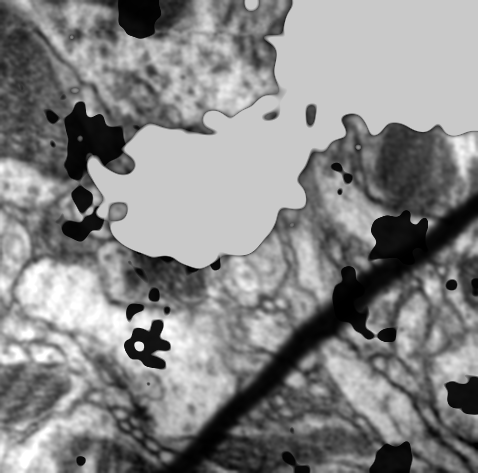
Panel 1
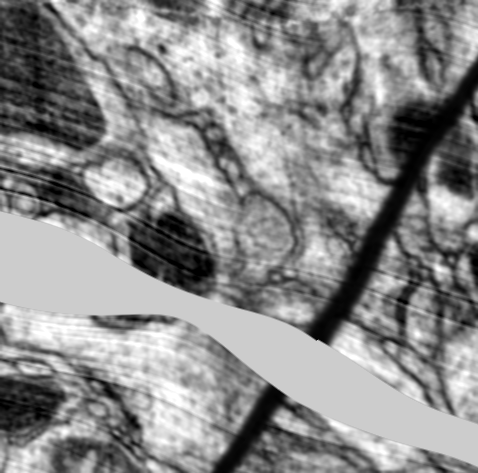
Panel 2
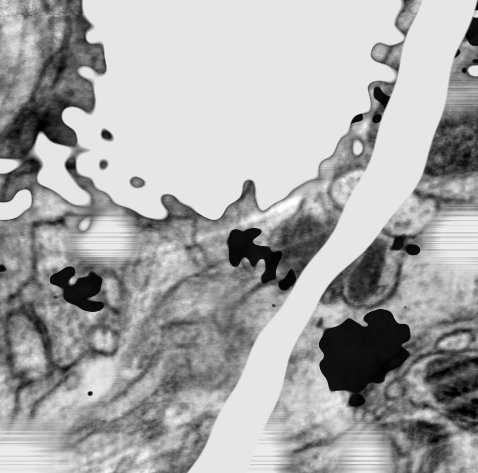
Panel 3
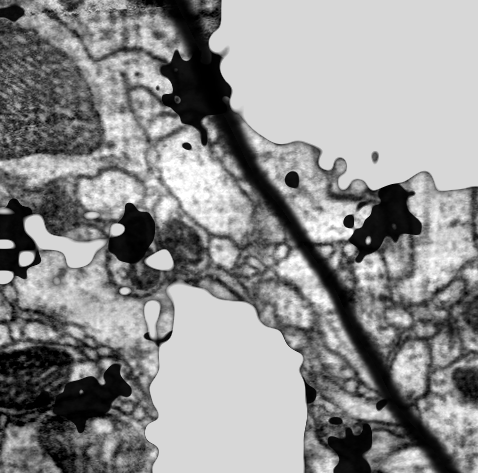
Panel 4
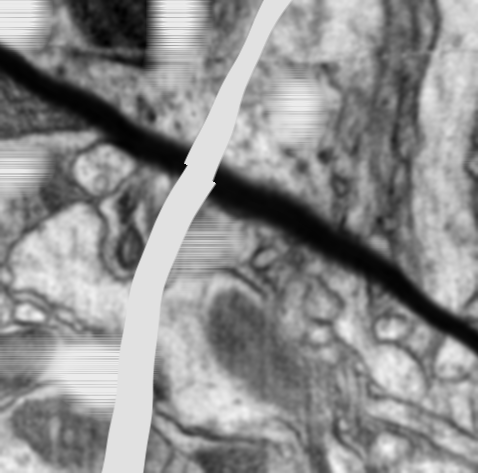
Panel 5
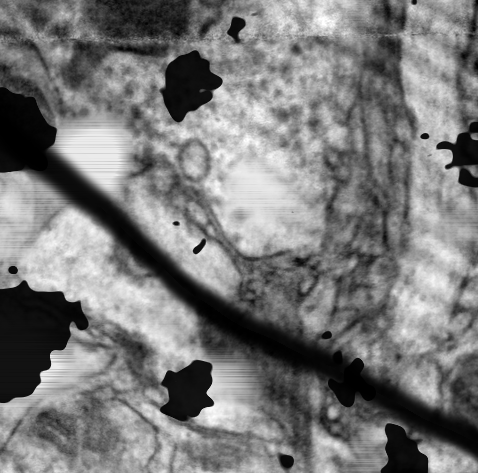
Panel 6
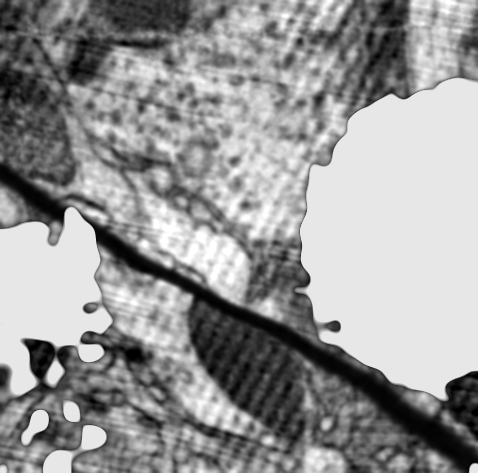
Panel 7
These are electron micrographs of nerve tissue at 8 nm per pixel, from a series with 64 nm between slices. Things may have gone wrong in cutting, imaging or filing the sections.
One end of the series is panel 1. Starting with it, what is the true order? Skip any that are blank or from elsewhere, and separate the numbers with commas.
1, 2, 3, 4, 5, 6, 7

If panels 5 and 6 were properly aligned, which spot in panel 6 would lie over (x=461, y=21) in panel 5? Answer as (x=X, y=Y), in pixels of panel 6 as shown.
(x=429, y=4)

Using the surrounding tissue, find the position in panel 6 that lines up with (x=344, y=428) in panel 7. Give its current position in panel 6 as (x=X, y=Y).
(x=350, y=419)

